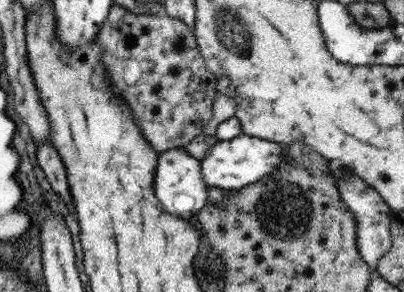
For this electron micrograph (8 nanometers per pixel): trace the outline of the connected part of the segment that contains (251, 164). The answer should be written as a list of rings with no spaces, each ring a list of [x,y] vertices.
[[[238,134],[236,137],[223,142],[214,142],[204,158],[200,158],[200,173],[204,185],[208,188],[231,191],[245,185],[254,183],[264,175],[276,170],[278,166],[293,165],[290,161],[284,163],[284,149],[276,142],[264,141],[246,134]]]

